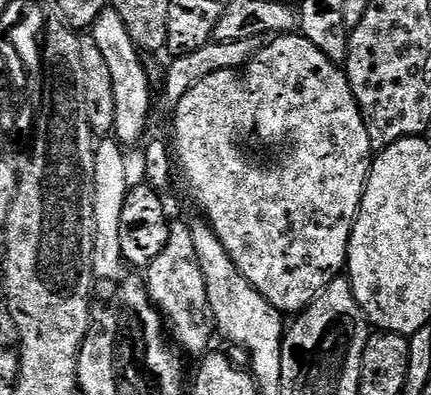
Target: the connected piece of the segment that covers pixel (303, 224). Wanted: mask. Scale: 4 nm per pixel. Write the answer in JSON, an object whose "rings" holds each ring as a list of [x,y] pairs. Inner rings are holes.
{"rings":[[[282,34],[267,43],[242,68],[236,70],[220,70],[220,74],[208,74],[204,82],[196,82],[184,98],[180,98],[174,112],[174,140],[172,152],[176,157],[177,167],[186,175],[186,184],[194,195],[196,203],[202,207],[205,219],[213,228],[216,238],[228,250],[232,262],[236,262],[236,270],[252,282],[255,290],[263,296],[276,310],[283,314],[301,314],[311,302],[320,295],[347,267],[350,254],[350,235],[362,205],[362,195],[366,189],[366,180],[370,176],[372,149],[368,142],[368,130],[364,130],[364,118],[358,109],[356,98],[350,89],[345,71],[334,64],[312,42],[308,42],[301,34]]]}

